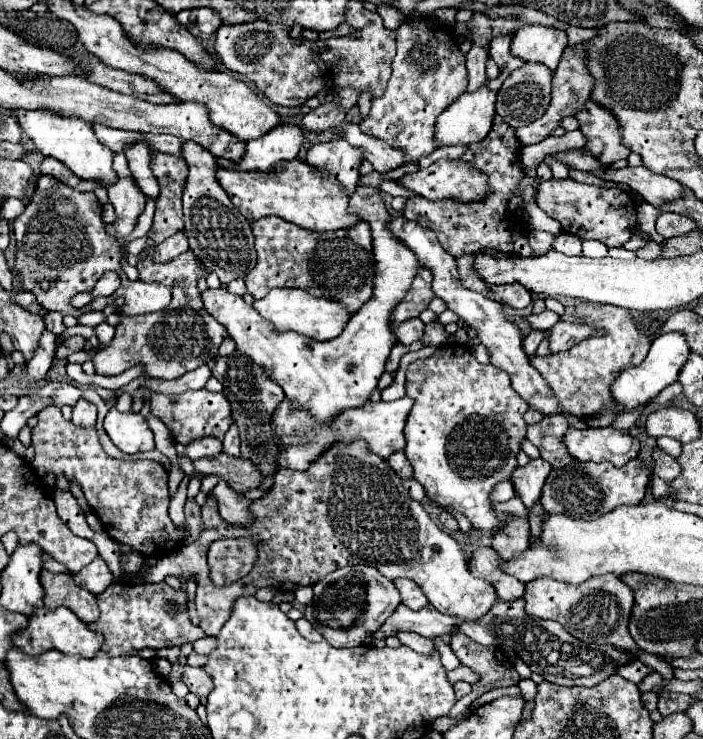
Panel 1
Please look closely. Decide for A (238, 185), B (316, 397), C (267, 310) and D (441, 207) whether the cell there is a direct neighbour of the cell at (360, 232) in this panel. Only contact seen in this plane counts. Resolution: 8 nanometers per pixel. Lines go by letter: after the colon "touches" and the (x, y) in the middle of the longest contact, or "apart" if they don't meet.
A: touches (304, 227)
B: touches (373, 263)
C: touches (309, 293)
D: apart

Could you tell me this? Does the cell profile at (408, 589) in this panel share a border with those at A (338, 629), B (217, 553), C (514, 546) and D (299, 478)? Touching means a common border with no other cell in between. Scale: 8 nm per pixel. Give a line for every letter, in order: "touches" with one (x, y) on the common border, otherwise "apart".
A: touches (397, 591)
B: apart
C: apart
D: touches (416, 584)

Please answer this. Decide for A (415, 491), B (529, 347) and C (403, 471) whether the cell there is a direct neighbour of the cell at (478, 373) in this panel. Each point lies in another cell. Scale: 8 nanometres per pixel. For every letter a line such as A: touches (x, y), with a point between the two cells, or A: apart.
A: touches (421, 485)
B: apart
C: touches (409, 463)

